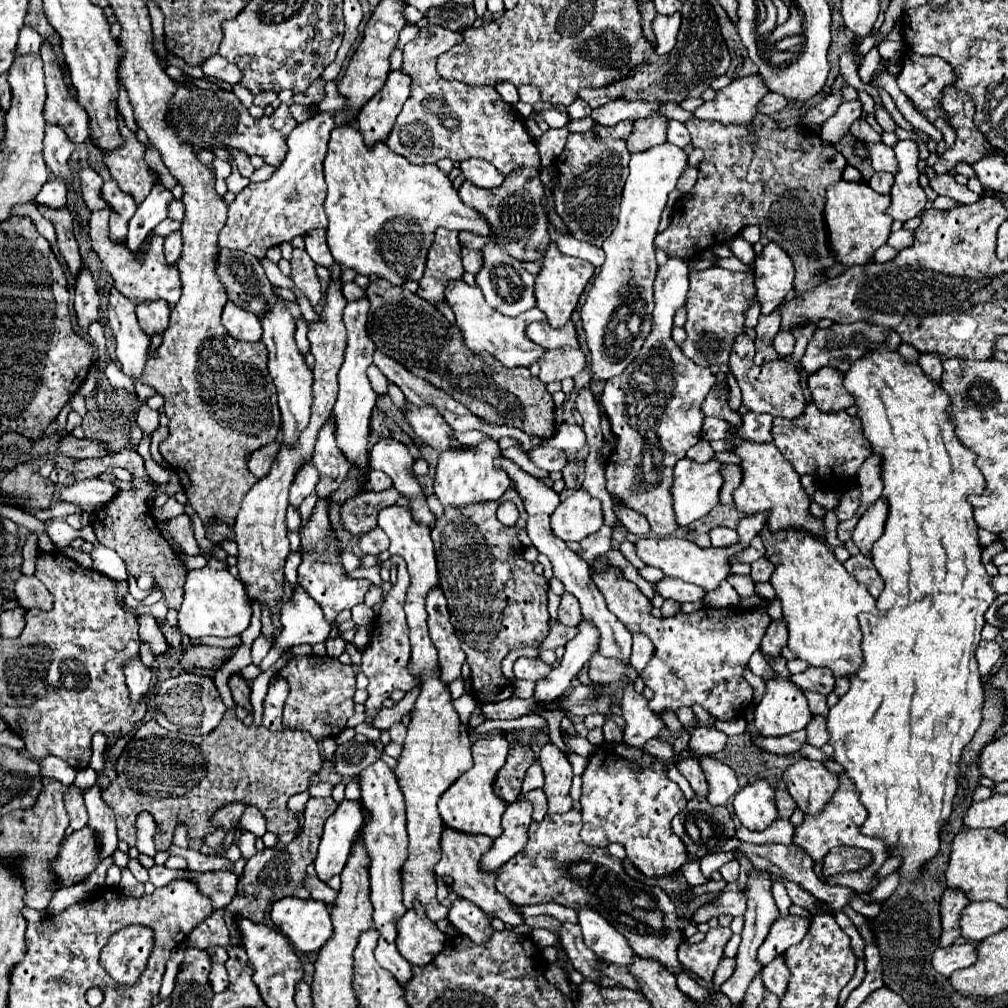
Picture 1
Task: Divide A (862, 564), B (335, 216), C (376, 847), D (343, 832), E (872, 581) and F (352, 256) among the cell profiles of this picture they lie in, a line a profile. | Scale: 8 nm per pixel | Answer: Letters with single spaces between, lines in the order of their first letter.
A E
B F
C
D

